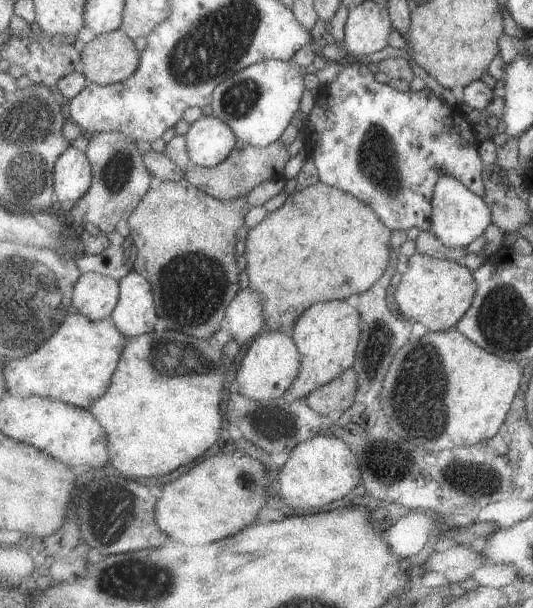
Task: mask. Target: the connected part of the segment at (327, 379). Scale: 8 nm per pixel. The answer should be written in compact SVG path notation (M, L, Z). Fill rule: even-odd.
M340 300L314 304L296 322L293 338L302 354L302 369L294 385L284 394L289 402L305 399L314 390L339 378L358 360L362 337L362 314L354 301Z

